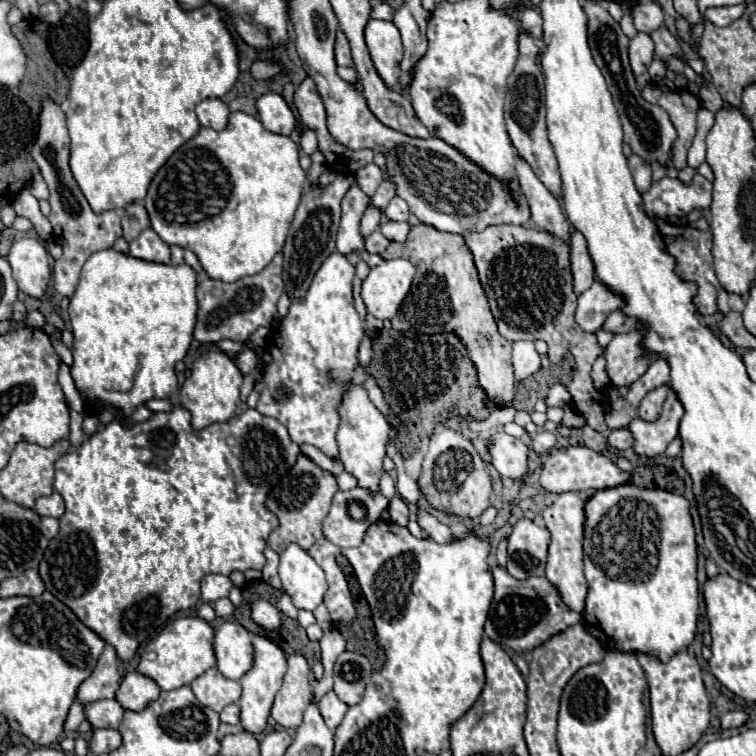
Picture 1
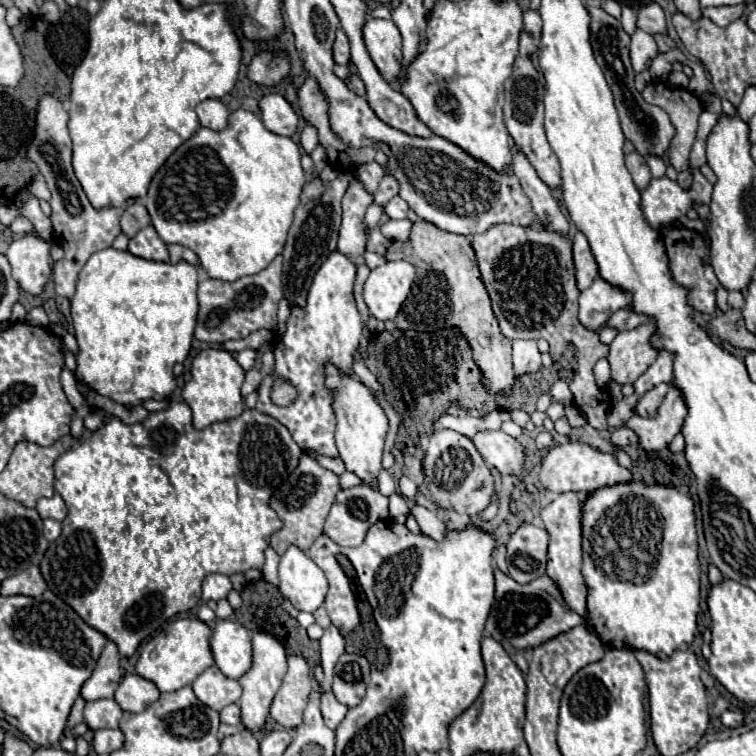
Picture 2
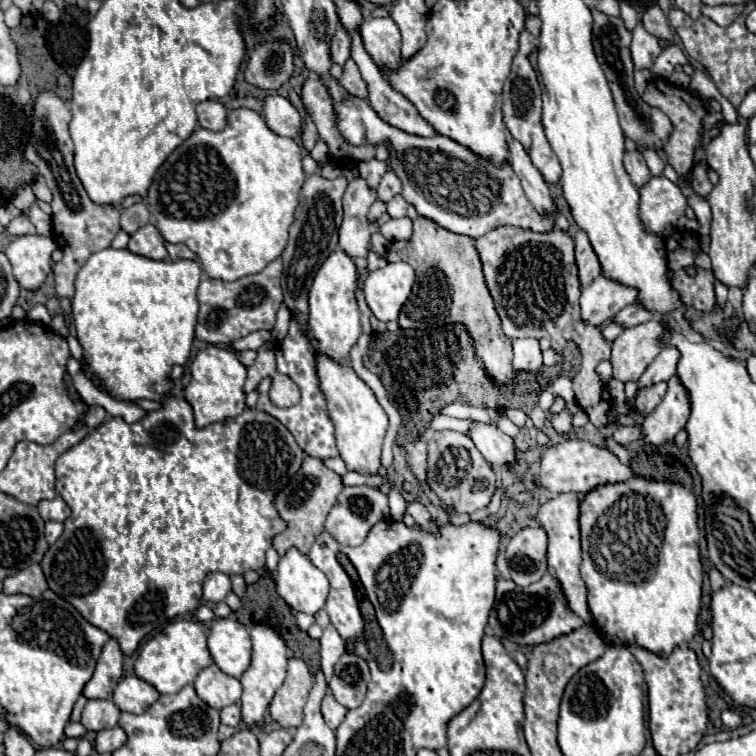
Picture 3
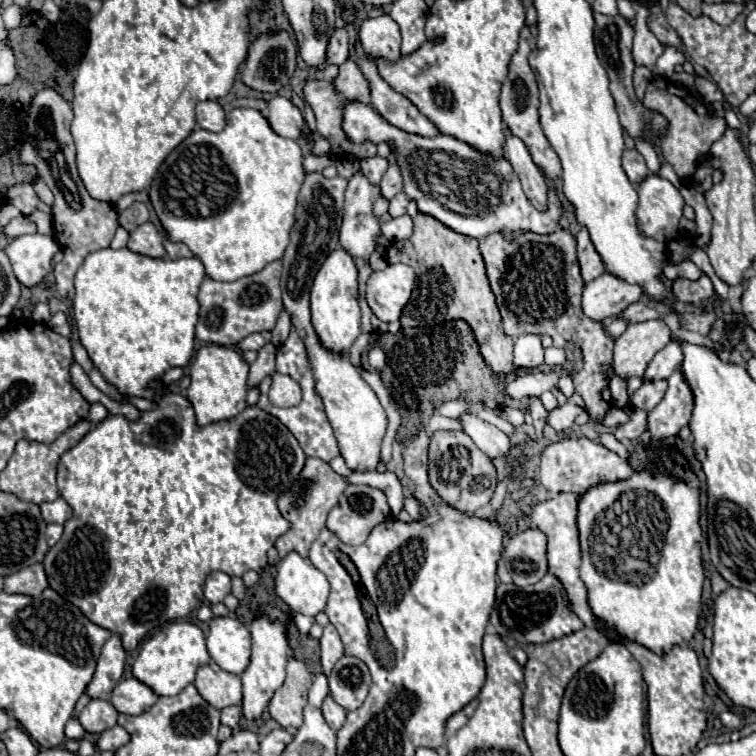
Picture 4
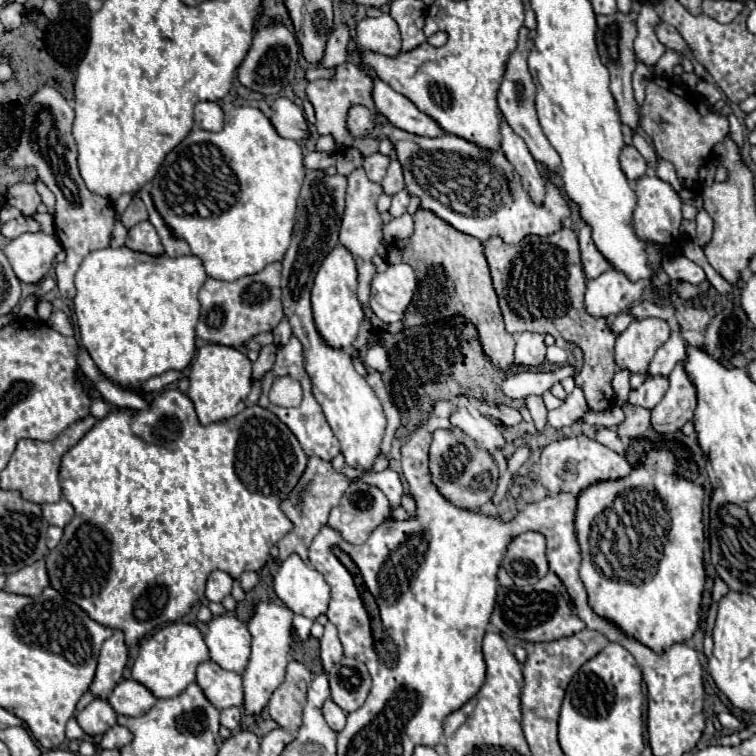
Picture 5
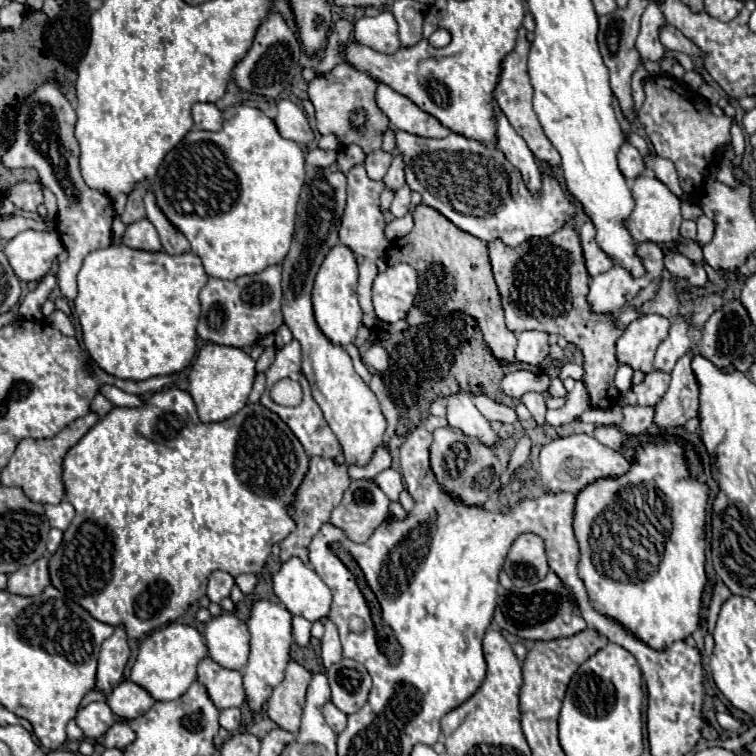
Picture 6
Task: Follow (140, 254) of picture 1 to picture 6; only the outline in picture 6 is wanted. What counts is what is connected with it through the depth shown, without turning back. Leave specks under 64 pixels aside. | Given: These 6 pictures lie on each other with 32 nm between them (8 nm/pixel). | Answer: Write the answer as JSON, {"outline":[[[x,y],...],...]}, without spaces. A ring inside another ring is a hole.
{"outline":[[[148,218],[126,226],[126,232],[122,236],[122,244],[130,246],[130,248],[138,248],[138,250],[152,250],[152,252],[162,250],[158,232]]]}

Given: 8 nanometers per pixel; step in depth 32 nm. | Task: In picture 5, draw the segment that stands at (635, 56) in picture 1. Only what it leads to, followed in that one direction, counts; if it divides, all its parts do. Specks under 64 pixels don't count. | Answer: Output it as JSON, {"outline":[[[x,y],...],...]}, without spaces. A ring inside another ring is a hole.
{"outline":[[[644,4],[638,14],[638,36],[634,40],[636,56],[644,64],[656,64],[666,52],[656,36],[656,20],[660,20],[656,8],[652,4]]]}

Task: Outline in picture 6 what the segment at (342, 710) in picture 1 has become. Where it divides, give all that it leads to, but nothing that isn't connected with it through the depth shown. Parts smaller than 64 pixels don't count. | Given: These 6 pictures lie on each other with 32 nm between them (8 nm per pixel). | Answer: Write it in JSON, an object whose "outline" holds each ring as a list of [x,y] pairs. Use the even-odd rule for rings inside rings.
{"outline":[[[328,702],[328,704],[324,706],[324,718],[326,718],[328,726],[330,726],[336,734],[340,734],[340,732],[346,728],[346,714],[340,712],[332,702]]]}

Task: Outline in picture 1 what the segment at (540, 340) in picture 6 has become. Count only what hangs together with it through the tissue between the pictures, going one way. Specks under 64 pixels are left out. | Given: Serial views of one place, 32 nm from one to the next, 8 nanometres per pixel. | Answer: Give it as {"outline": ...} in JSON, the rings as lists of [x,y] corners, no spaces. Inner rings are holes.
{"outline":[[[518,340],[512,344],[512,364],[516,380],[524,380],[540,370],[540,354],[532,340]]]}

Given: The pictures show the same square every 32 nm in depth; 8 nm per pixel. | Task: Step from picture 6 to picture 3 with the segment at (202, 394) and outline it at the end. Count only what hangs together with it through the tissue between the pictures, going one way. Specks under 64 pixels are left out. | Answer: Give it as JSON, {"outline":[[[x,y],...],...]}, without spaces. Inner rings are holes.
{"outline":[[[208,346],[196,354],[194,362],[190,364],[192,380],[184,390],[184,398],[190,402],[194,410],[198,428],[222,422],[226,418],[234,418],[246,408],[246,394],[244,394],[246,372],[248,368],[238,360],[238,354],[232,348]]]}

